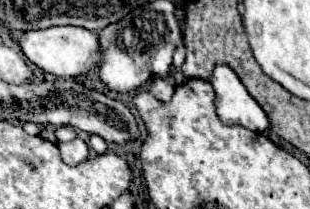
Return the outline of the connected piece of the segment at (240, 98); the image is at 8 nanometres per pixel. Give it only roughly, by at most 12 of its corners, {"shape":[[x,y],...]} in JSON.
{"shape":[[217,66],[217,116],[225,126],[269,128],[267,114],[229,66]]}

